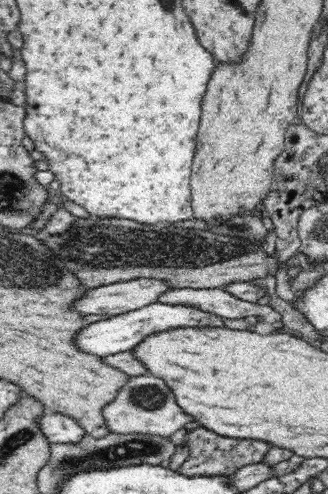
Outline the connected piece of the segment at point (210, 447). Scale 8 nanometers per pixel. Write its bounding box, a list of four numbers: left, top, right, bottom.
[178,427,271,476]

